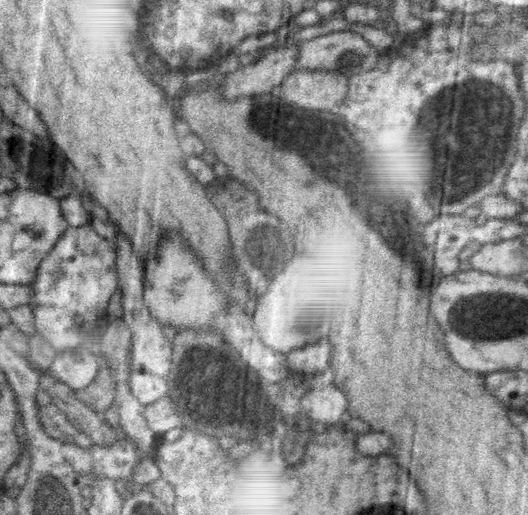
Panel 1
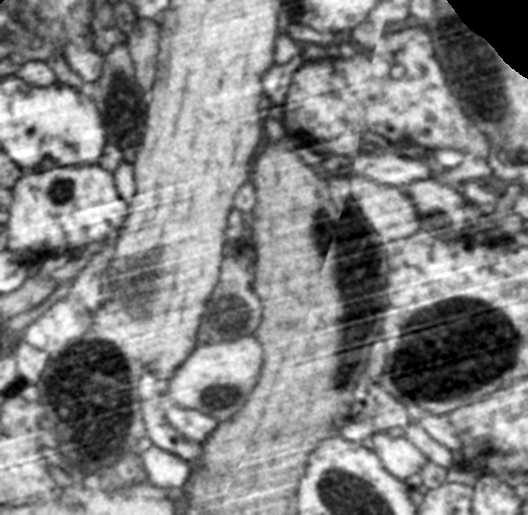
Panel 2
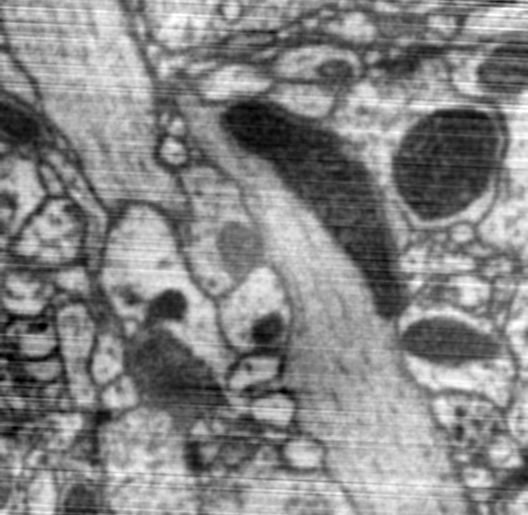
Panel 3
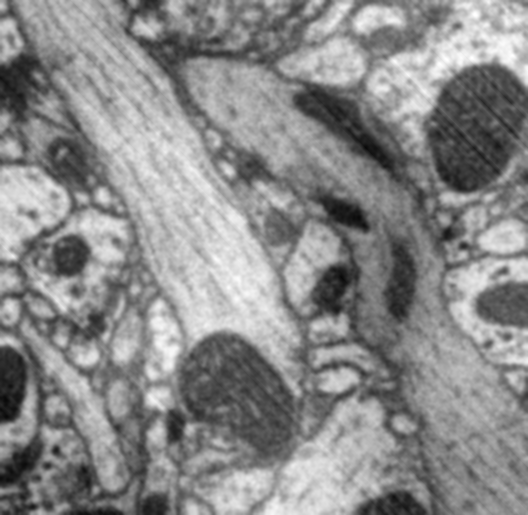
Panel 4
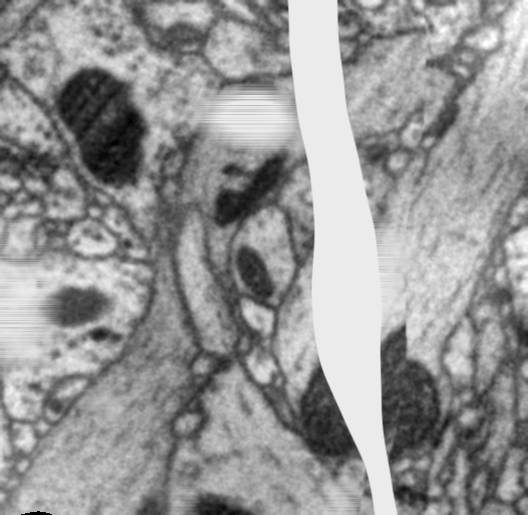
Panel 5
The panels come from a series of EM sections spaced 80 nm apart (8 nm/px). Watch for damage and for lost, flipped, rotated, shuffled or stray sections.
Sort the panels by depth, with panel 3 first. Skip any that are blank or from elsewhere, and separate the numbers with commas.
3, 1, 2, 4, 5

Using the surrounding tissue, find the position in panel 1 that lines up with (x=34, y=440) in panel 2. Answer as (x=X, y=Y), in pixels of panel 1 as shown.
(x=211, y=470)

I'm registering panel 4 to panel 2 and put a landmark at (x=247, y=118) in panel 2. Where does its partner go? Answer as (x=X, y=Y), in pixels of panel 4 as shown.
(x=156, y=72)

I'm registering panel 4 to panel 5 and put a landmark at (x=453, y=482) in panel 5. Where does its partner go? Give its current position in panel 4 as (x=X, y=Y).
(x=167, y=464)

